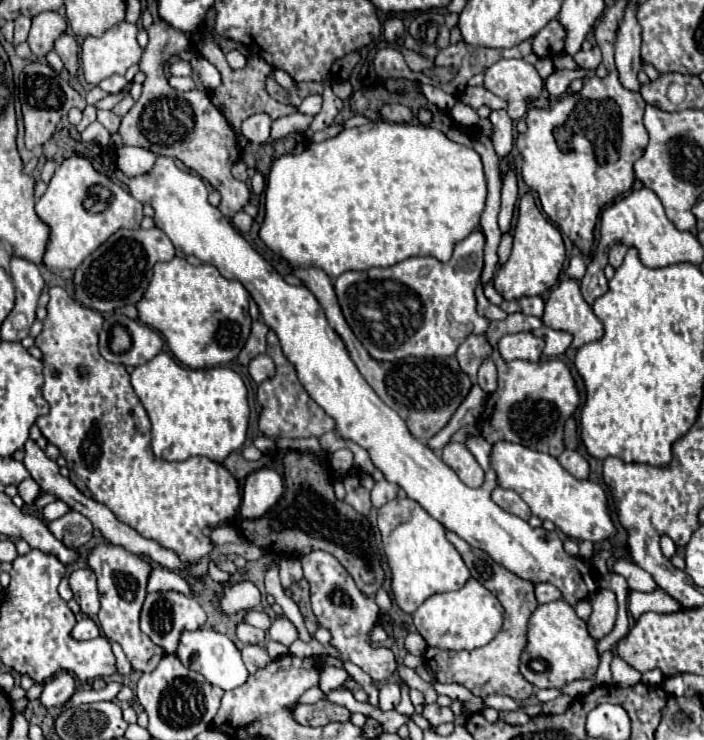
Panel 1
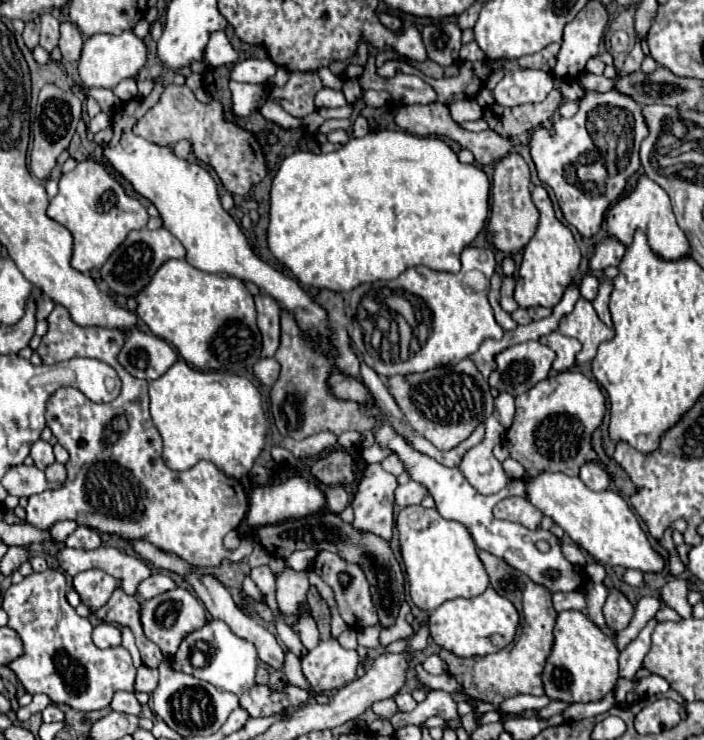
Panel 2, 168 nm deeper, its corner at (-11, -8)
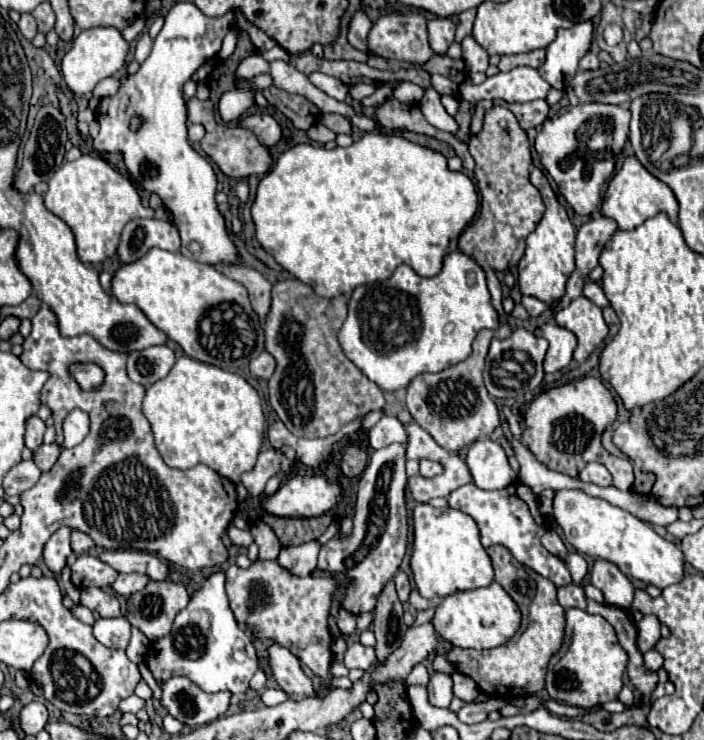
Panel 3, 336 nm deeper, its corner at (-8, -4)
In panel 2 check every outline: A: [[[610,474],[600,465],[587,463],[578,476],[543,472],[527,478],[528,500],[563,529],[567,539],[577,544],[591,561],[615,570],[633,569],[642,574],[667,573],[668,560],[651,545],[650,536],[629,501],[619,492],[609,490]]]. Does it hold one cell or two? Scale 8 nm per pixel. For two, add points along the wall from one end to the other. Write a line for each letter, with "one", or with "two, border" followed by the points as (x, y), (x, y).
A: two, border (578, 475), (578, 478), (590, 490), (599, 491), (608, 488)

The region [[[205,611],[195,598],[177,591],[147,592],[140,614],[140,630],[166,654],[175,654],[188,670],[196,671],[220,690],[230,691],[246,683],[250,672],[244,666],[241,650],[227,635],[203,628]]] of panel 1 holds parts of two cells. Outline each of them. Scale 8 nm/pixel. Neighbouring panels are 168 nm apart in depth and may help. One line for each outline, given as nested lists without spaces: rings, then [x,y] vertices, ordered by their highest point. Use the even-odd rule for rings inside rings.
[[[177,591],[147,592],[140,614],[140,630],[148,635],[155,645],[166,654],[175,654],[180,638],[185,631],[195,631],[203,628],[206,623],[205,611],[195,598],[183,595]]]
[[[200,628],[195,631],[185,631],[176,648],[177,655],[188,670],[196,671],[212,683],[212,686],[220,687],[220,690],[230,691],[246,683],[250,672],[244,666],[241,650],[227,635],[217,633],[211,629]]]

